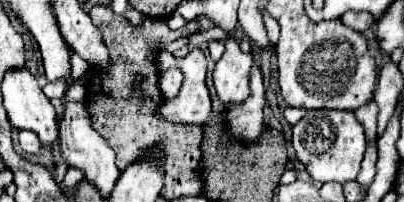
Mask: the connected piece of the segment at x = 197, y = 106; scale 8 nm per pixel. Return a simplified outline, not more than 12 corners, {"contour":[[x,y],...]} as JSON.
{"contour":[[197,48],[163,66],[185,74],[181,92],[159,114],[171,122],[207,124],[207,58]]}

